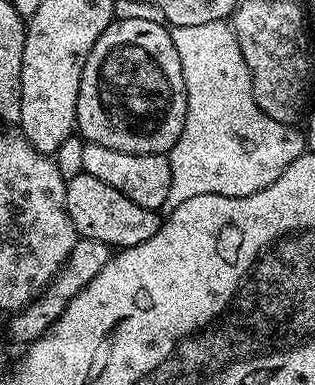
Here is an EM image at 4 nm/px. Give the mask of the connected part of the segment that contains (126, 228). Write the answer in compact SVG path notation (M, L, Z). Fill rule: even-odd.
M80 173L65 183L67 199L67 215L71 215L71 223L78 234L87 239L99 239L99 243L107 243L114 250L130 249L139 243L147 243L155 231L159 231L163 217L158 210L139 207L132 199L127 199L123 191L115 191L107 183L95 179L95 175Z

